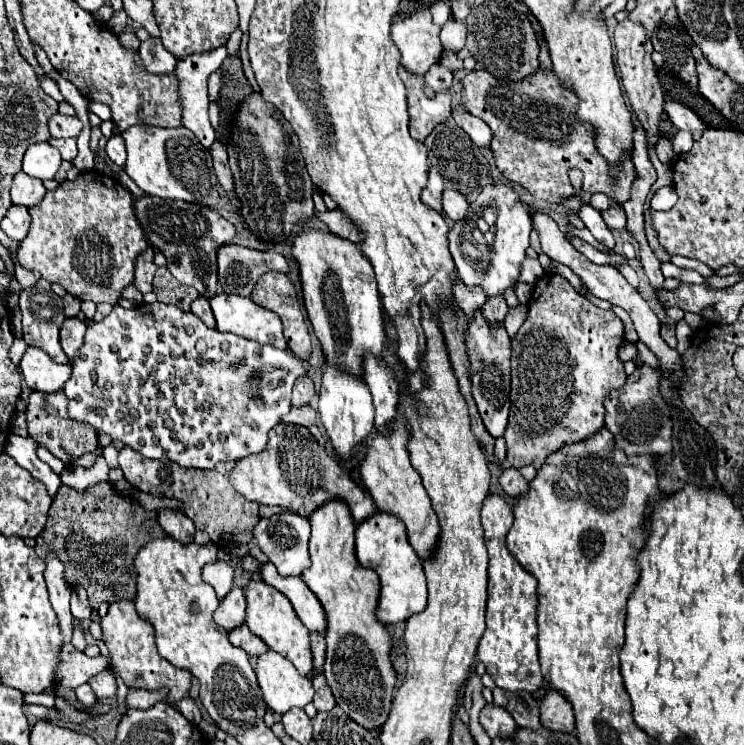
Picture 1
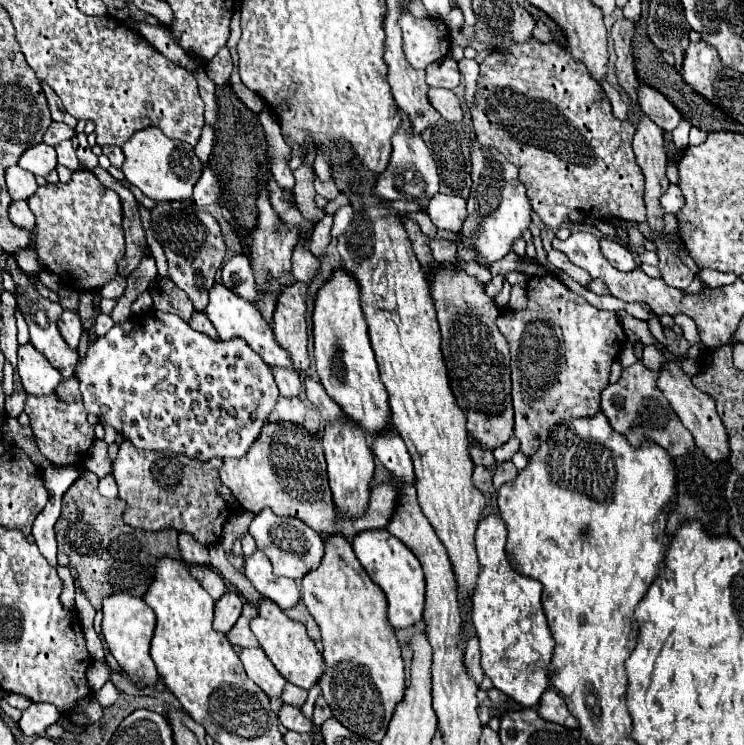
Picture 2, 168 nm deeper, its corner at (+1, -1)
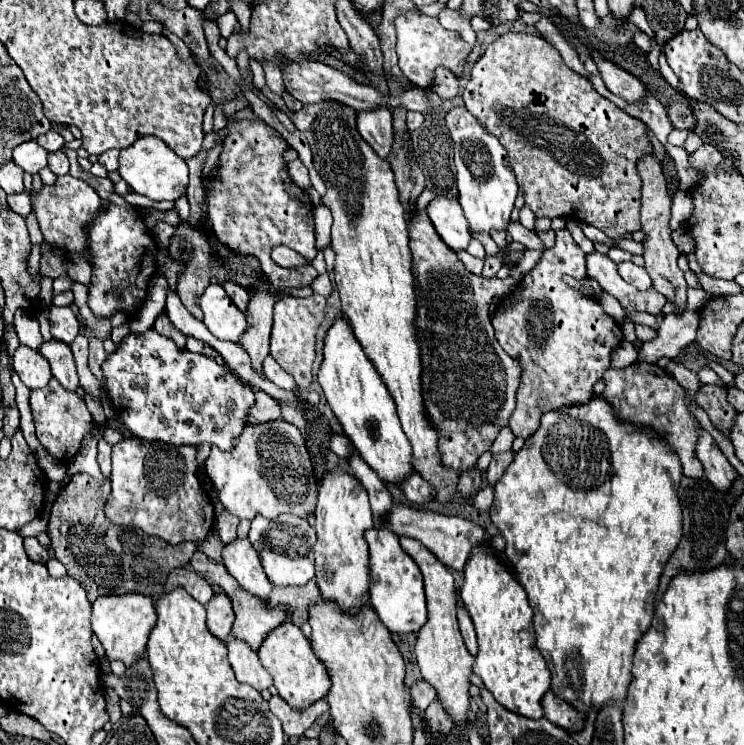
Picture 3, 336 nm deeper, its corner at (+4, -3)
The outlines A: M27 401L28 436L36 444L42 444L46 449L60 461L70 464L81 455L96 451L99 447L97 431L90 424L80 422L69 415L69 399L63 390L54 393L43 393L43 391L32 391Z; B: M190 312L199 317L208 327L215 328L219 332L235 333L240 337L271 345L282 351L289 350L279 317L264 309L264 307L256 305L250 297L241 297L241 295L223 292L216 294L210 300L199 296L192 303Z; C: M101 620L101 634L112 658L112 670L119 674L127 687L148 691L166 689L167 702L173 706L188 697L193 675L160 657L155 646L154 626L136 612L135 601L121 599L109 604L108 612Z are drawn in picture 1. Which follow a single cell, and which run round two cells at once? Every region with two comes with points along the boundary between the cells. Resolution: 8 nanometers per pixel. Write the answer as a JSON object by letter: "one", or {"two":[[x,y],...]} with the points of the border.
{"A":"one","B":{"two":[[209,300],[213,314],[215,327]]},"C":"one"}

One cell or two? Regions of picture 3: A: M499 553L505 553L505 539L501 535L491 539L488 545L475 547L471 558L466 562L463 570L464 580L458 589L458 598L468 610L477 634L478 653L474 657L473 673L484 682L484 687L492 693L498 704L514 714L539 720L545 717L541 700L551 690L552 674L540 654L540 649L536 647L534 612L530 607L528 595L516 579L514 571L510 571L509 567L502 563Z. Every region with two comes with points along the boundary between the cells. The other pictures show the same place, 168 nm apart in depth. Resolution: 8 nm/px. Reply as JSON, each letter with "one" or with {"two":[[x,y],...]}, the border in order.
{"A":"one"}

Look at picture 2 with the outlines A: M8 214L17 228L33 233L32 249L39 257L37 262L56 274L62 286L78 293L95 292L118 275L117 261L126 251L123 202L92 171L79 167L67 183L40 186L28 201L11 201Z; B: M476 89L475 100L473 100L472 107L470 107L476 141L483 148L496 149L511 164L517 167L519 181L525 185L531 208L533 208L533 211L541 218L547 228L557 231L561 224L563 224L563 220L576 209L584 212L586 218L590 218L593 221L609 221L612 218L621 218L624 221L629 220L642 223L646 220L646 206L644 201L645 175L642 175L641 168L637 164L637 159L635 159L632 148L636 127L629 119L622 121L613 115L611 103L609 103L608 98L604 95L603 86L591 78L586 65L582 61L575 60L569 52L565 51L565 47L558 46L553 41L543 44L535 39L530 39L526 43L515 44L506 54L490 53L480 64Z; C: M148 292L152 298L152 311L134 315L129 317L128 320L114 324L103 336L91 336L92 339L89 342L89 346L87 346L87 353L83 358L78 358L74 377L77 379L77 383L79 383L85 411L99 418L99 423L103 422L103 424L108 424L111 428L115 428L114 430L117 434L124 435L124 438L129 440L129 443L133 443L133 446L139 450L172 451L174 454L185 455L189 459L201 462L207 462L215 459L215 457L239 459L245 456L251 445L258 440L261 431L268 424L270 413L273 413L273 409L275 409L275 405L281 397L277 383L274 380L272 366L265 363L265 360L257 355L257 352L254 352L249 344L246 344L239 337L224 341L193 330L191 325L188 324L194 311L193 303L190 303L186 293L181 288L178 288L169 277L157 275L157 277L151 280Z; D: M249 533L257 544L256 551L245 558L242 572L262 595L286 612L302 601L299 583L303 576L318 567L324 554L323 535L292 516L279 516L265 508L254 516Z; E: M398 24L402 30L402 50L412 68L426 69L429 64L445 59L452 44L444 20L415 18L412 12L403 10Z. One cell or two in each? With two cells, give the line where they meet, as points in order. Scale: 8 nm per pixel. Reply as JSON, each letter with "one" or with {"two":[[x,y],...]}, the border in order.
{"A":{"two":[[28,201],[28,208],[35,219],[33,232]]},"B":"one","C":{"two":[[153,310],[167,311],[178,315],[187,323]]},"D":{"two":[[256,550],[258,549],[268,559],[274,575],[289,577],[298,584]]},"E":"one"}

